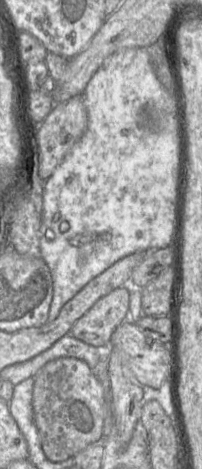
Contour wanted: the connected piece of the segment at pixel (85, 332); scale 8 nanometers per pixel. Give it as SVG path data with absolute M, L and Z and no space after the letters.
M123 285L97 300L75 322L70 334L97 349L108 349L112 333L126 320L128 307L128 285Z

